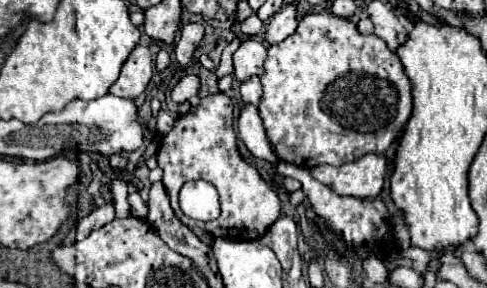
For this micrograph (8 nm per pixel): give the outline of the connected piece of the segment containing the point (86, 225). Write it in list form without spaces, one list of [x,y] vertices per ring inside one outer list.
[[[103,204],[99,208],[95,208],[89,216],[85,216],[79,224],[77,224],[77,236],[89,236],[93,230],[109,224],[115,218],[115,210],[113,204]]]

